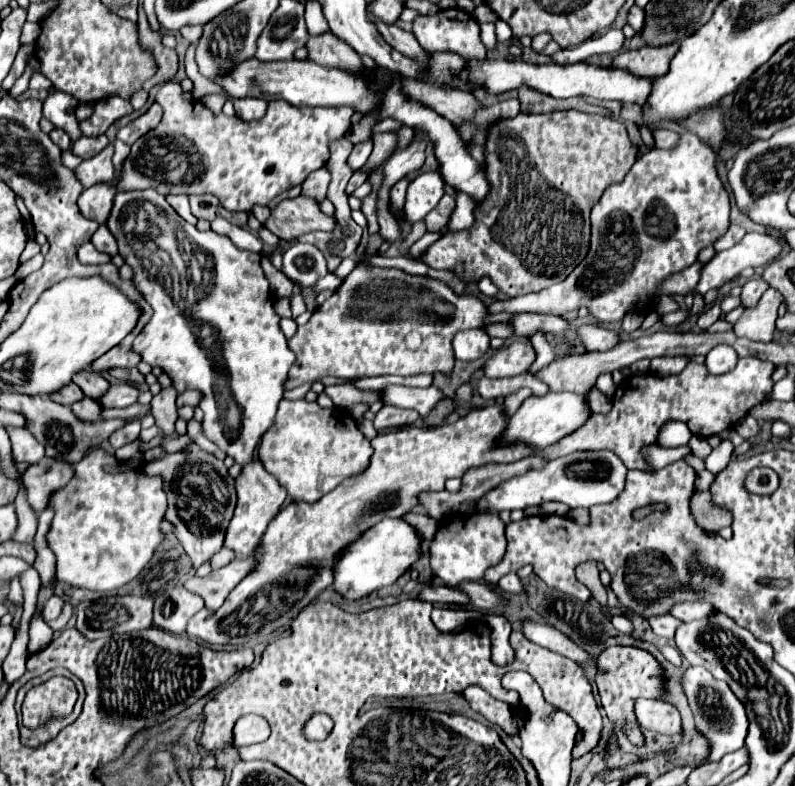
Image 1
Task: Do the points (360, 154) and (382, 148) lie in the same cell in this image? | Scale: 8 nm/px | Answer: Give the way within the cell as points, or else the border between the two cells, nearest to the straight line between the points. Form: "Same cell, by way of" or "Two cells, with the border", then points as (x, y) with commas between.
Two cells, with the border (362, 168), (363, 165), (369, 160), (369, 157), (371, 156), (372, 148), (374, 147), (374, 140), (372, 139)

